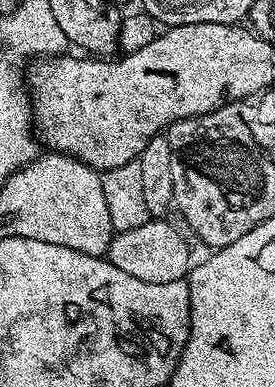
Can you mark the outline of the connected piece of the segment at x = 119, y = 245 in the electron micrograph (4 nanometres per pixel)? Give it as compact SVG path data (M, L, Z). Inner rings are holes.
M151 217L147 223L135 229L112 234L106 262L121 269L121 273L129 273L129 277L137 277L137 281L146 283L168 283L184 278L193 267L191 251L182 233L167 221L163 217Z

